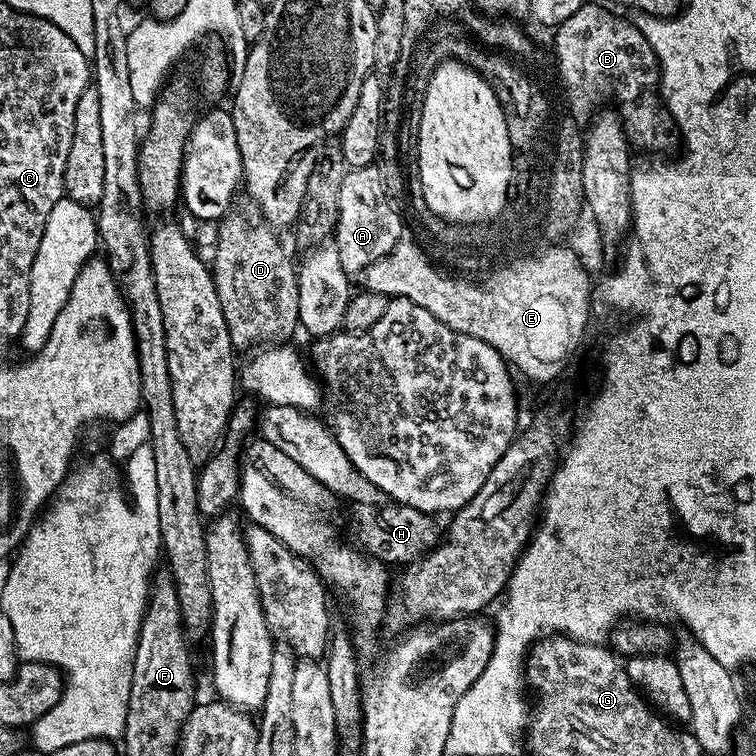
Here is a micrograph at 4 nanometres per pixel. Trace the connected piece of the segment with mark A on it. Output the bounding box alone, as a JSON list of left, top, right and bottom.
[334,167,405,278]

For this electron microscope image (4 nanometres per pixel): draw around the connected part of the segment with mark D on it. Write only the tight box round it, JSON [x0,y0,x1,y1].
[210,203,298,349]

